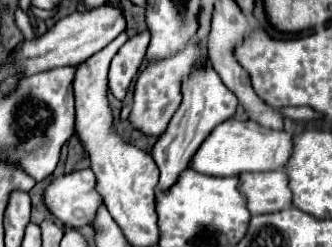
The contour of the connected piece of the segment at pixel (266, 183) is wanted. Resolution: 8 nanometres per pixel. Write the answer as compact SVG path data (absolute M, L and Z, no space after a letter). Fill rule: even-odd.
M283 171L265 173L241 173L241 193L251 215L275 213L291 205L287 175Z

